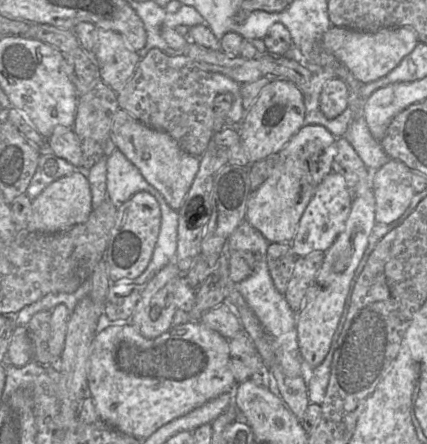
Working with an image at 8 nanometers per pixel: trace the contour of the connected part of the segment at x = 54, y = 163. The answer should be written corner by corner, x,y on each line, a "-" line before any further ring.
41,149
37,169
25,194
34,200
52,182
72,174
75,170
74,165
56,156
50,149

